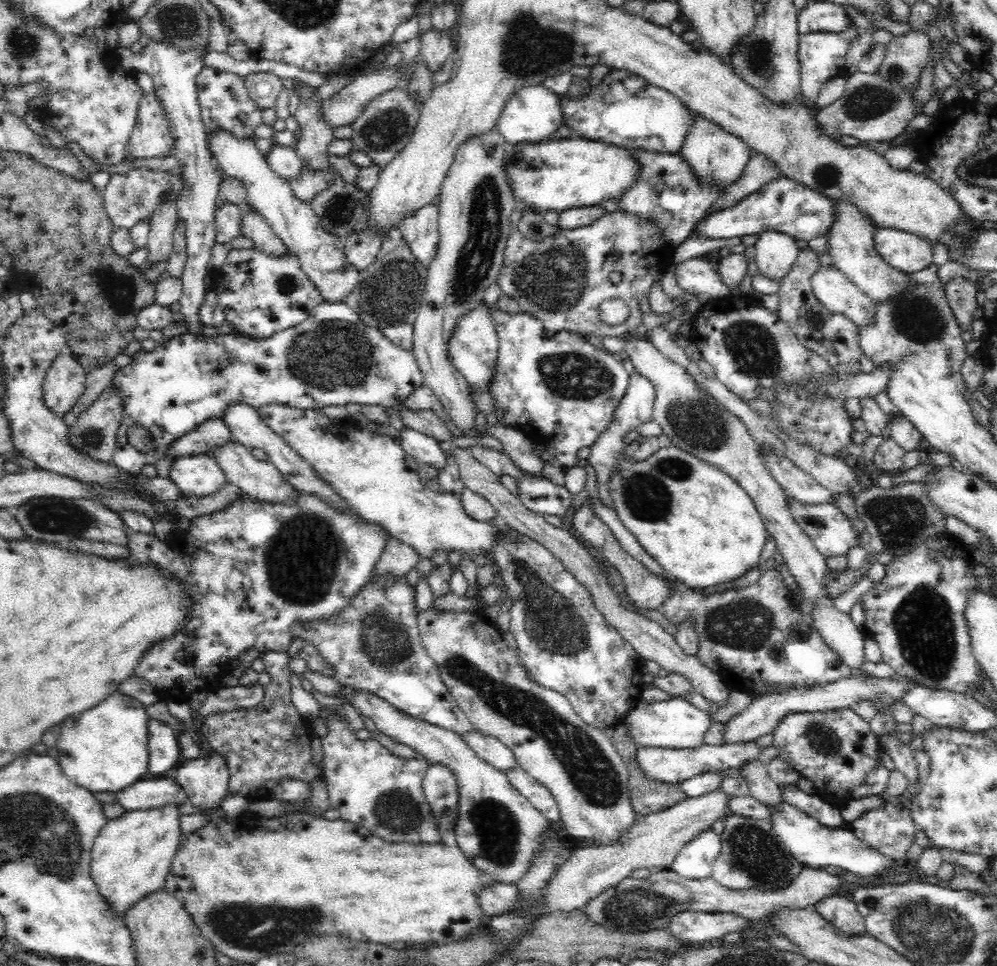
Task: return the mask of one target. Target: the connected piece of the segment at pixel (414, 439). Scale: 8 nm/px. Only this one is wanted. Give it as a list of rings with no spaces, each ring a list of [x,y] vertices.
[[[404,425],[399,430],[398,441],[401,442],[402,449],[418,463],[432,464],[438,470],[444,468],[445,452],[440,449],[436,439]]]

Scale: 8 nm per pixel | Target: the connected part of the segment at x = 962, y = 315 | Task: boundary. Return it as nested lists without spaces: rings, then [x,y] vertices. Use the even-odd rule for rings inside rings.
[[[964,277],[954,278],[945,284],[945,297],[953,309],[961,332],[970,332],[974,322],[974,311],[979,308],[974,283]]]

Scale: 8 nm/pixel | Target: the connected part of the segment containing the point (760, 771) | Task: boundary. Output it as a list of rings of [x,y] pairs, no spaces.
[[[759,760],[748,761],[742,766],[738,766],[741,776],[749,786],[750,795],[762,804],[776,806],[783,798],[781,791],[776,787],[776,783],[768,776],[766,763]]]

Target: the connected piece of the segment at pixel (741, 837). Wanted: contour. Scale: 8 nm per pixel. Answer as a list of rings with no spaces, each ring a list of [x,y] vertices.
[[[730,815],[722,819],[720,854],[714,861],[711,877],[727,889],[757,888],[774,891],[787,886],[803,869],[801,863],[780,841],[768,820]]]

